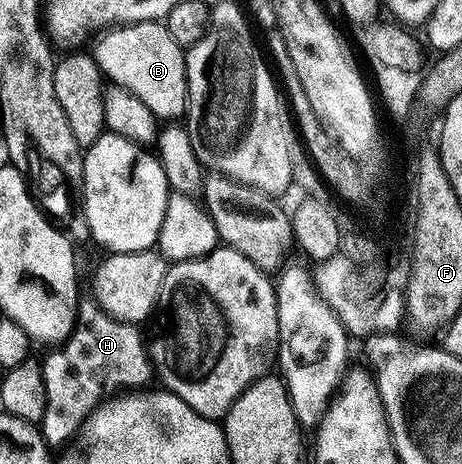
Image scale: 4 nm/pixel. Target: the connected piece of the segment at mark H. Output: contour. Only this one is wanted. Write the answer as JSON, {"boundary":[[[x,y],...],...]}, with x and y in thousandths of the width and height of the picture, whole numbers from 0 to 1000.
{"boundary":[[[188,649],[171,655],[171,683],[162,690],[162,709],[145,724],[130,756],[119,756],[91,780],[93,823],[100,830],[97,875],[89,897],[89,927],[104,957],[123,963],[132,955],[152,957],[180,918],[190,894],[214,873],[223,853],[223,832],[232,823],[301,825],[310,808],[327,800],[318,776],[318,756],[310,750],[310,722],[284,696],[264,696],[240,679],[229,679],[206,653]]]}

